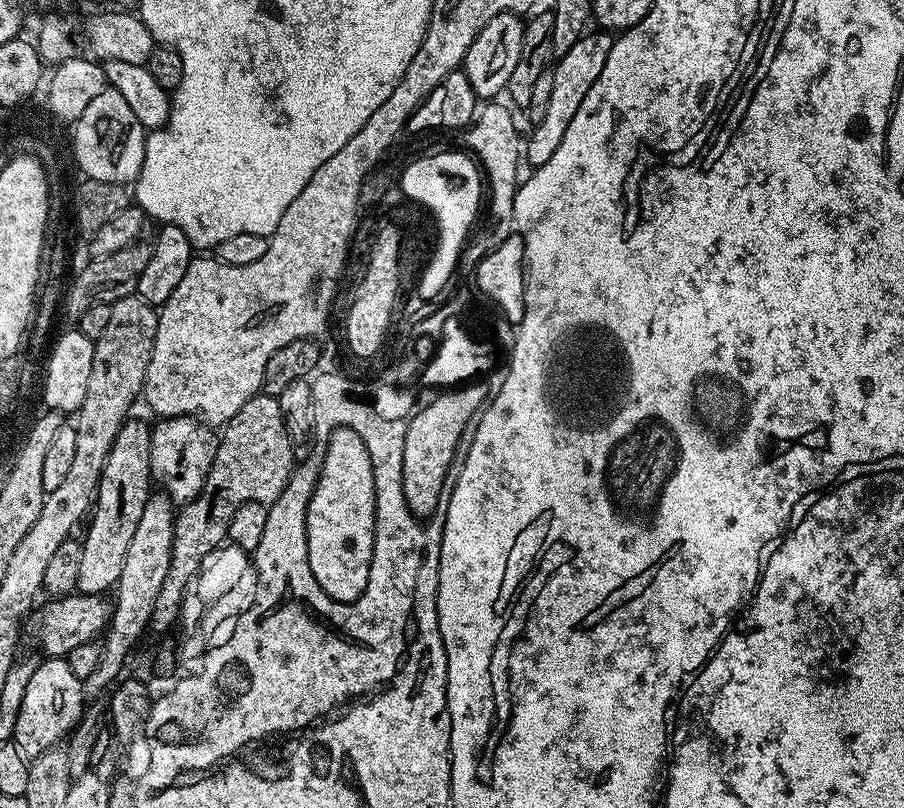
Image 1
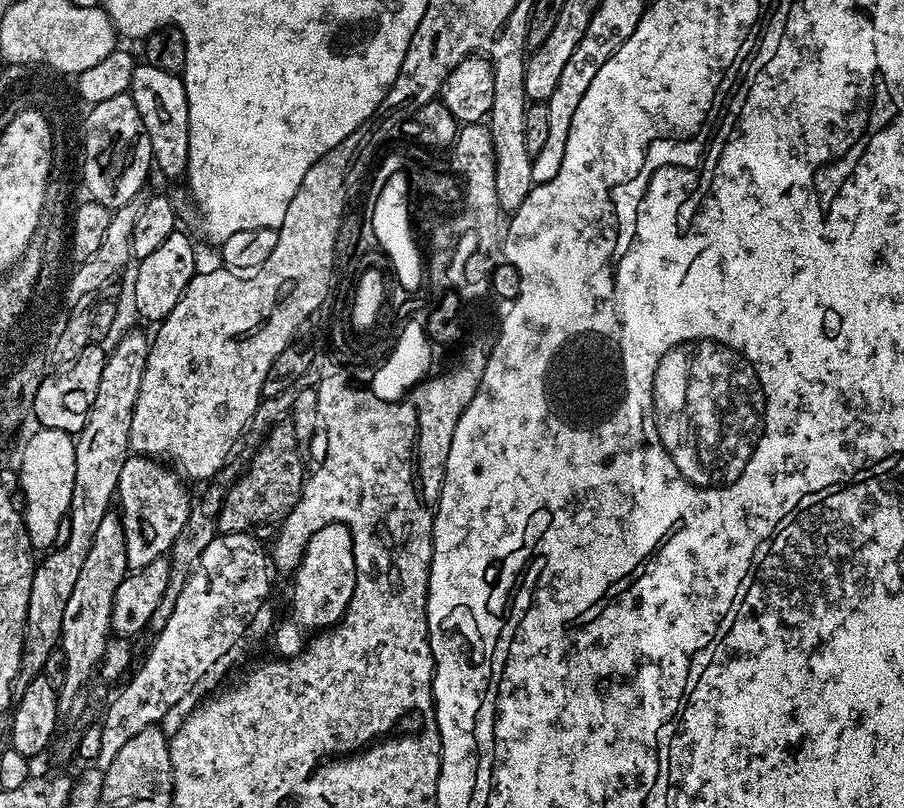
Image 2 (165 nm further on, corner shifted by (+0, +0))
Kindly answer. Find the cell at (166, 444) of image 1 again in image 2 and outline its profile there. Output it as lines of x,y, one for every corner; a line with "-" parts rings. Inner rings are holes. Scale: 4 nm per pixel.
135,454
124,459
114,500
118,505
118,515
126,538
129,569
145,568
149,562
154,562
154,558
170,552
172,543
188,518
190,499
187,486
179,471
159,459

